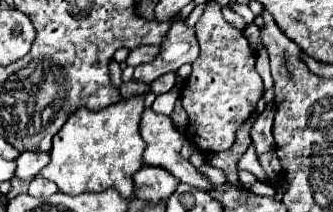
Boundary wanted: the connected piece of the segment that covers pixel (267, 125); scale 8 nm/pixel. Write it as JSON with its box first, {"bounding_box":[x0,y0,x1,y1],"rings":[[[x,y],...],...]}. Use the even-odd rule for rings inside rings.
{"bounding_box":[251,106,275,154],"rings":[[[267,106],[263,110],[263,114],[253,122],[251,138],[253,138],[253,144],[257,148],[257,154],[273,150],[273,132],[271,132],[273,130],[273,118],[275,118],[275,110]]]}

